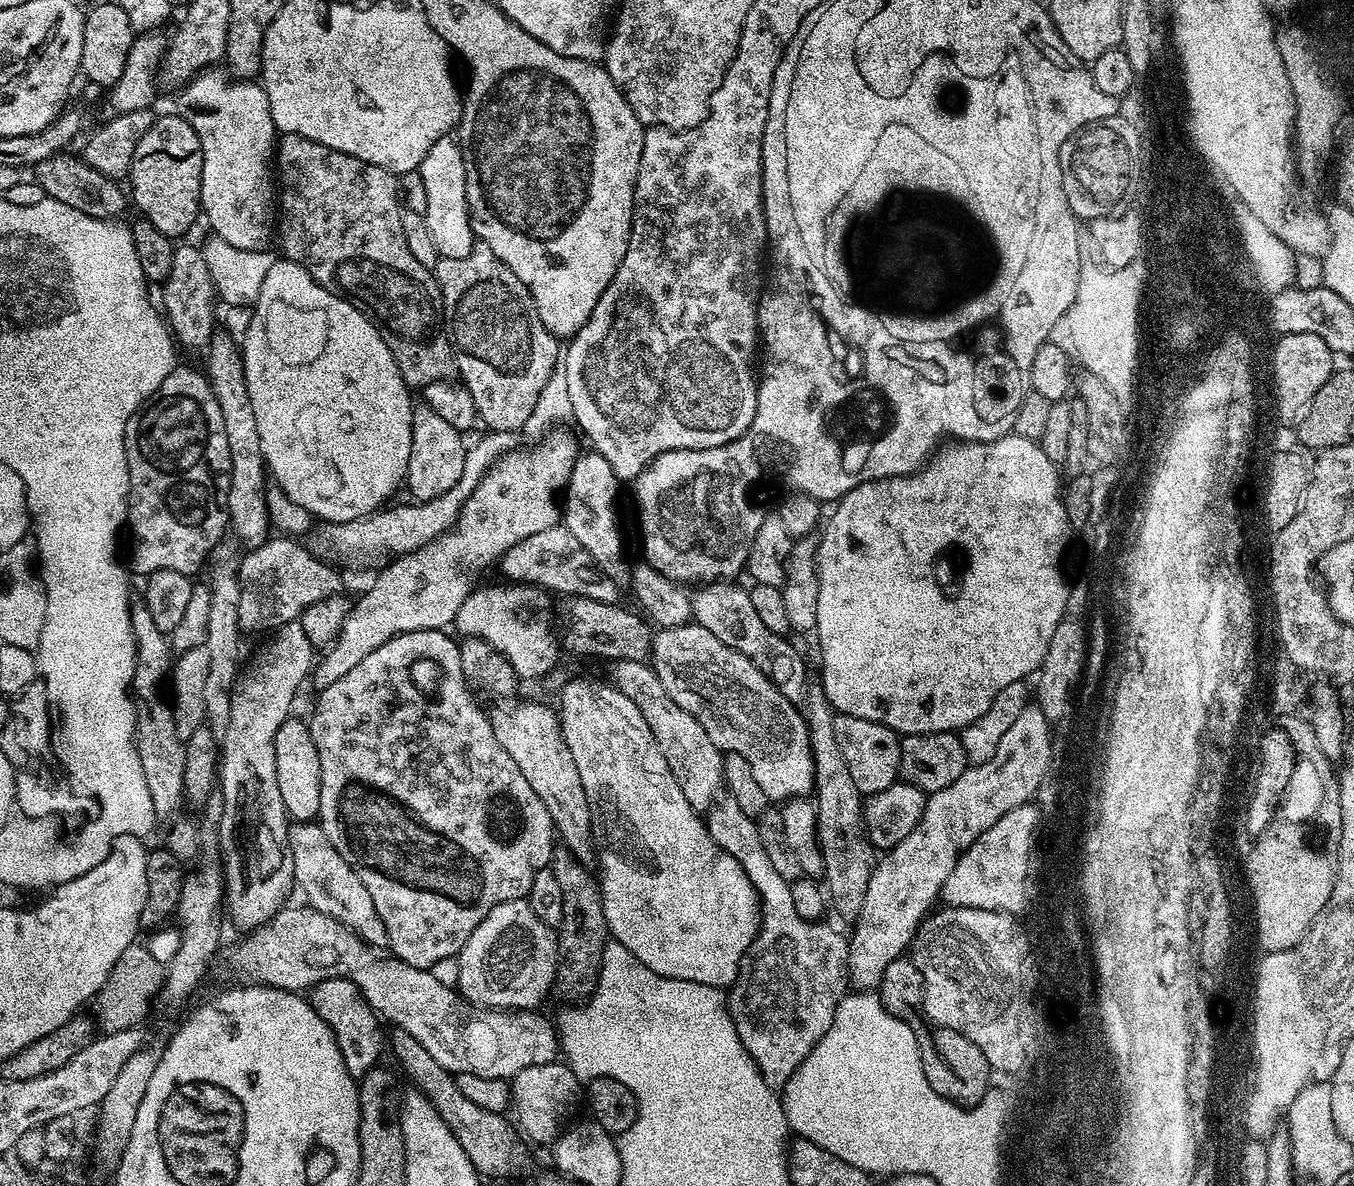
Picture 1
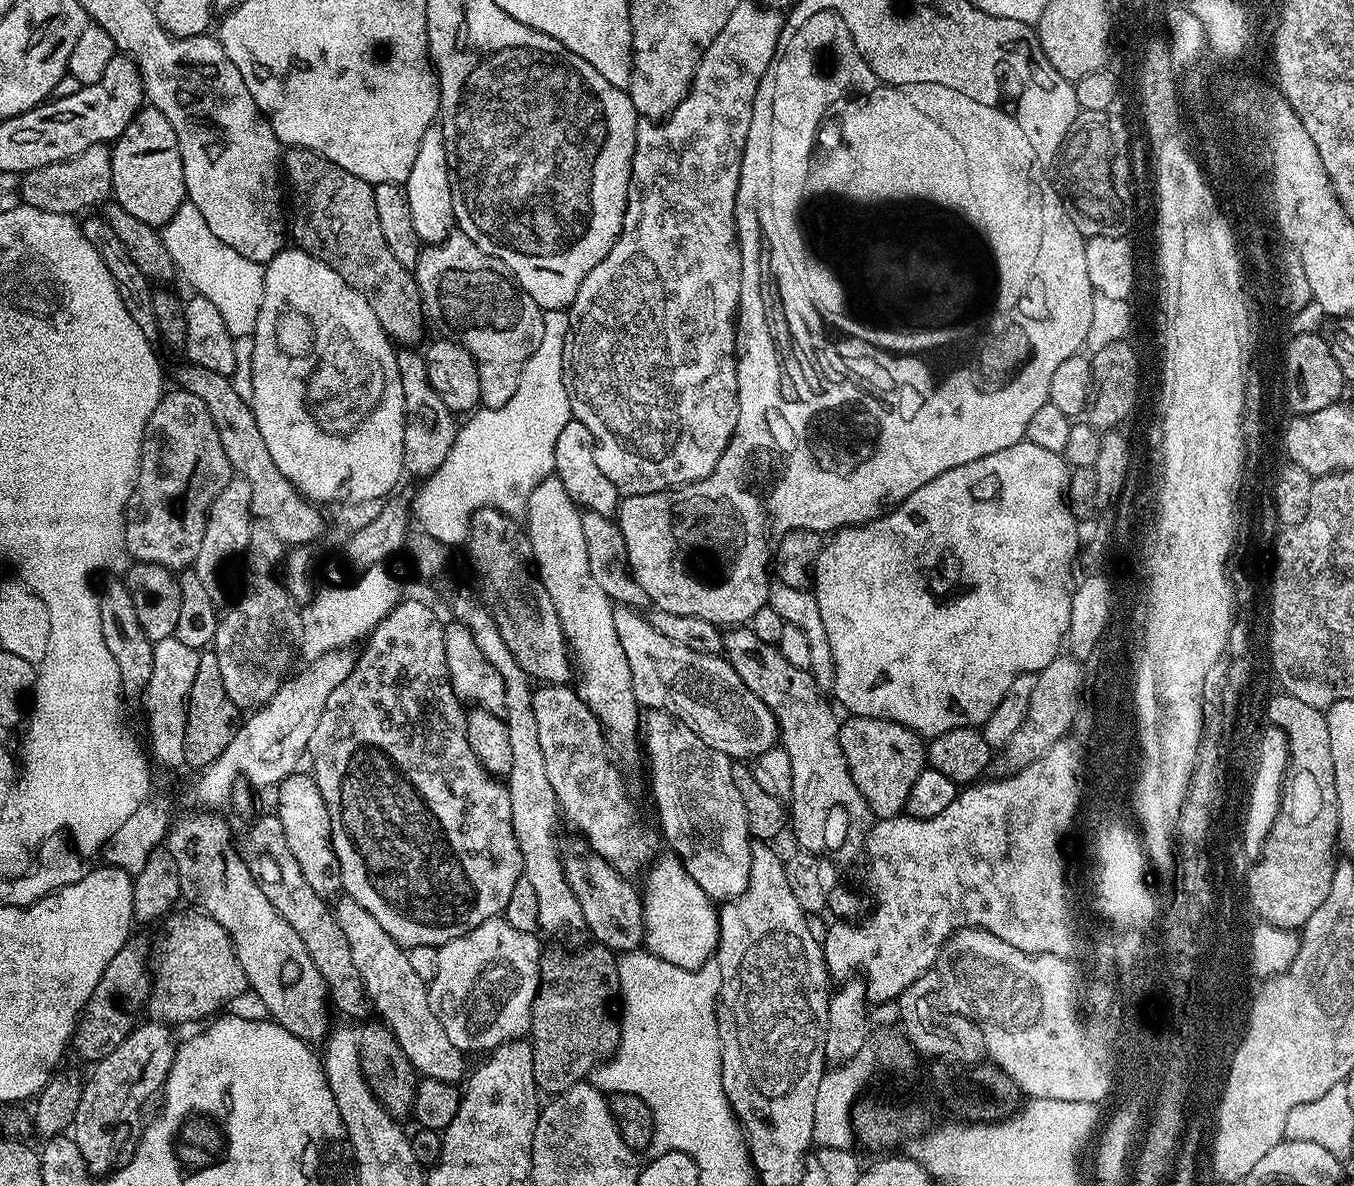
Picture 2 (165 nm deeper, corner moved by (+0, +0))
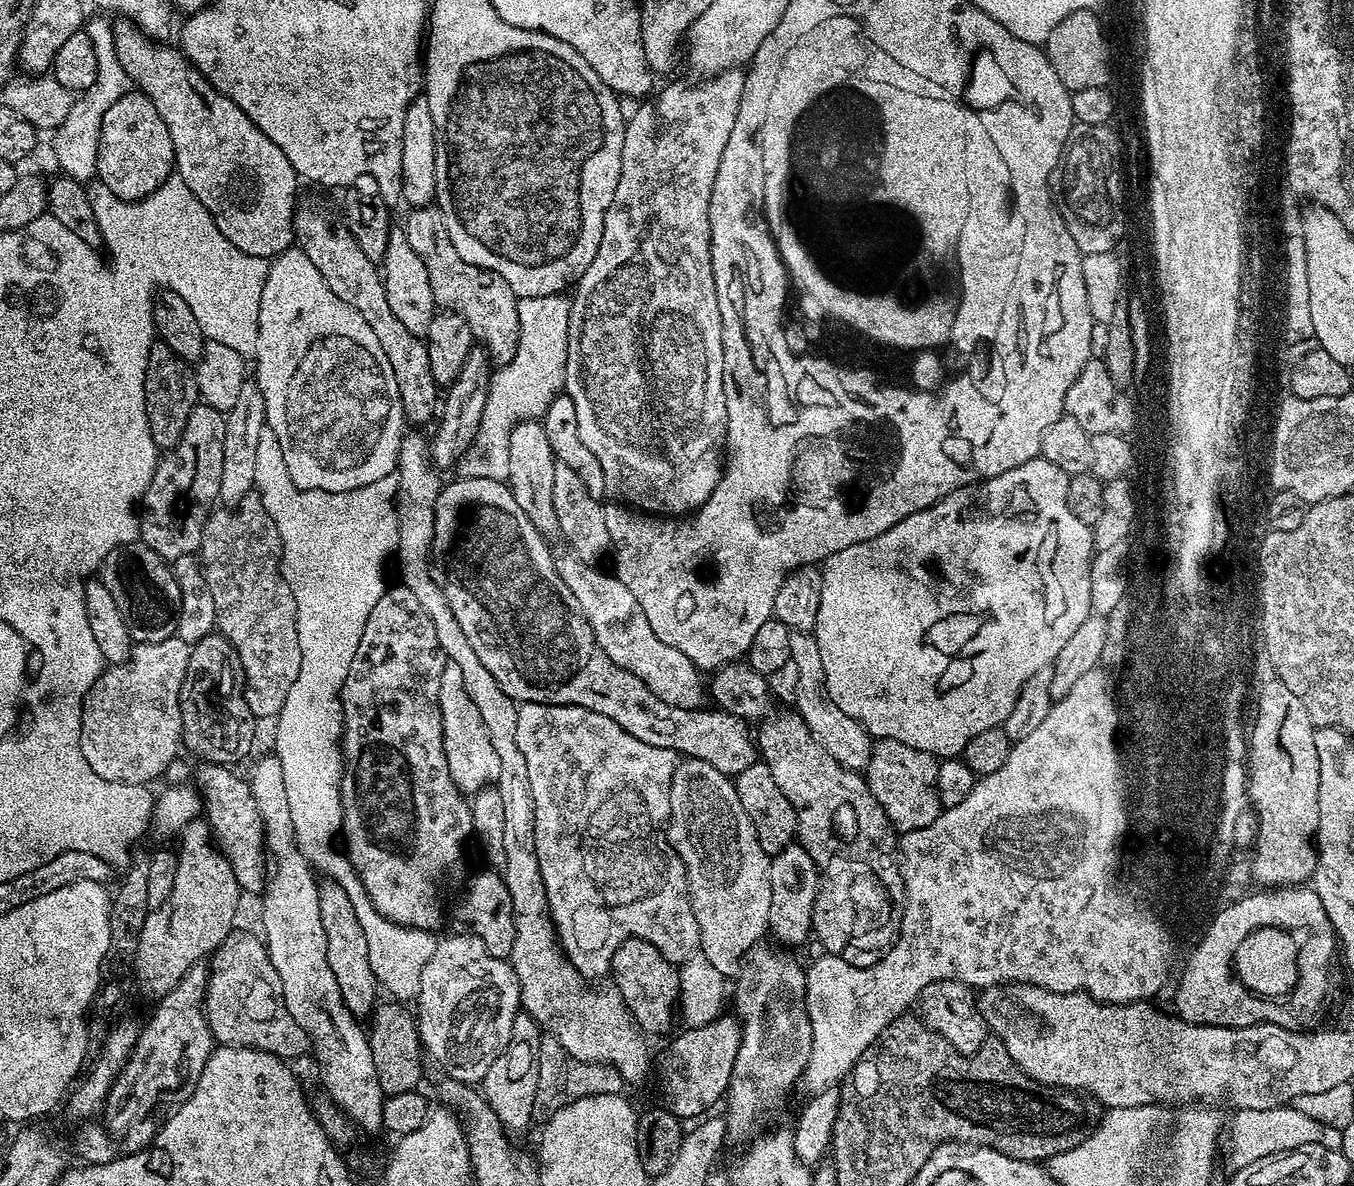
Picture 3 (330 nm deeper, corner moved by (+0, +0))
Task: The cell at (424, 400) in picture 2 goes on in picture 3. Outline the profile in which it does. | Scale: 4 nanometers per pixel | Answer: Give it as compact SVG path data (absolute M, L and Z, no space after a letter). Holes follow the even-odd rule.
M301 203L292 220L295 247L300 248L302 254L310 258L310 262L314 262L318 274L326 278L326 286L330 286L330 290L334 290L334 294L338 294L342 302L354 306L354 310L358 310L358 314L366 318L366 326L374 330L394 370L394 382L398 382L398 398L402 402L405 421L412 426L431 425L438 412L438 385L434 382L434 374L430 374L427 343L421 337L410 334L406 325L394 315L394 310L390 310L381 269L370 262L370 258L366 258L362 250L358 250L358 242L354 242L347 228L337 221L336 224L326 209L319 208L316 204Z

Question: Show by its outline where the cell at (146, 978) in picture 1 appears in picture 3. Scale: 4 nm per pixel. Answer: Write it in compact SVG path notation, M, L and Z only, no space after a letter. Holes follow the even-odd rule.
M233 930L210 957L208 992L204 996L204 1016L217 1045L230 1048L257 1048L292 1062L310 1048L308 1035L290 1018L282 994L282 978L270 962L268 946L259 935Z

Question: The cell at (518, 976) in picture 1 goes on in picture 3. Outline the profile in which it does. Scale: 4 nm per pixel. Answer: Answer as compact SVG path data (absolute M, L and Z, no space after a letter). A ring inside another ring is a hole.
M452 934L449 940L441 939L437 943L434 954L430 954L430 962L426 962L426 970L422 970L422 986L414 1001L414 1015L427 1059L432 1059L447 1079L479 1085L486 1078L486 1070L490 1070L494 1058L498 1058L508 1044L510 1026L514 1026L519 1011L520 987L508 960L494 958L484 943L471 934Z

